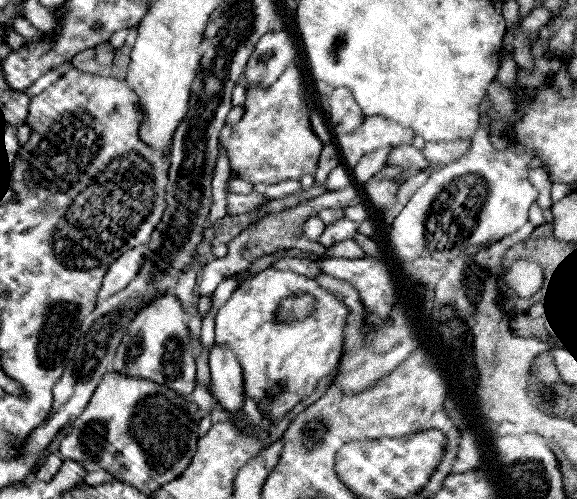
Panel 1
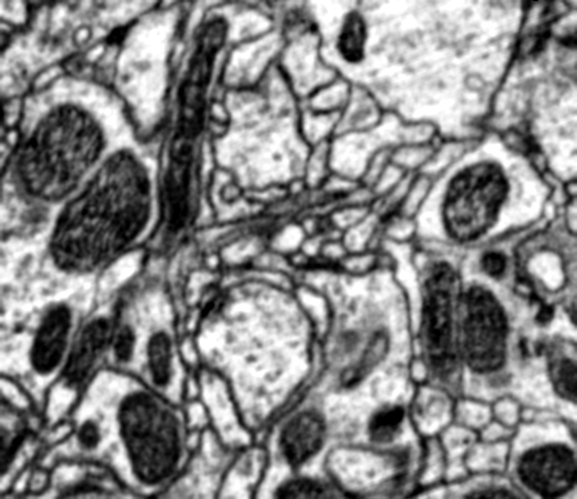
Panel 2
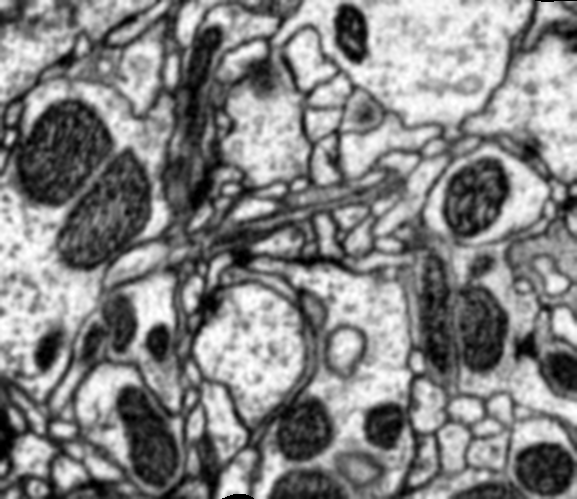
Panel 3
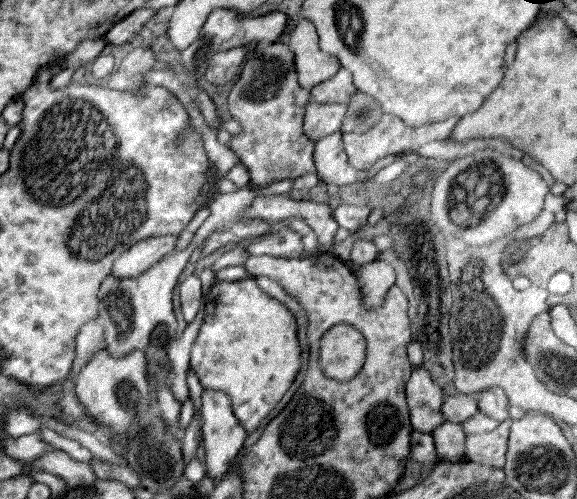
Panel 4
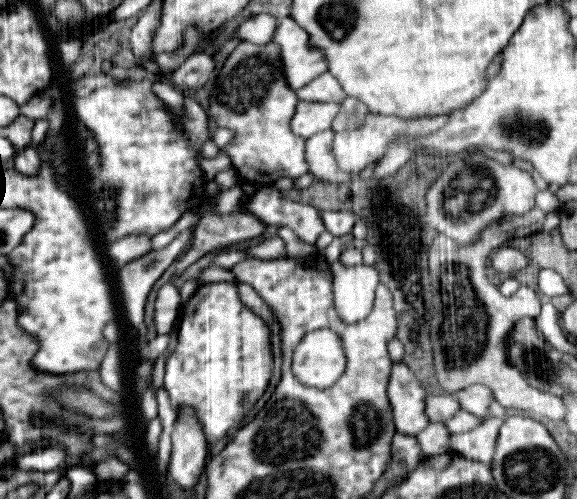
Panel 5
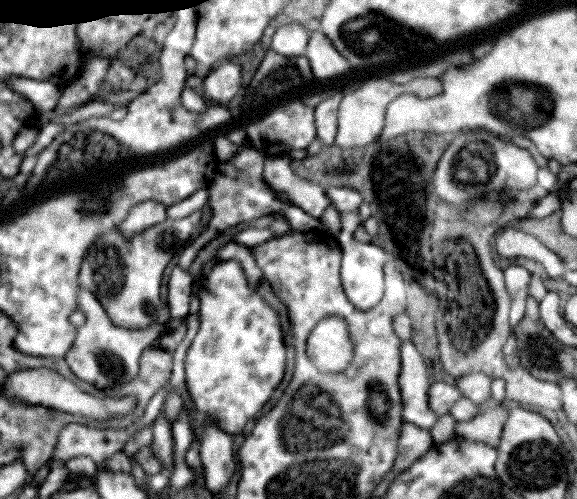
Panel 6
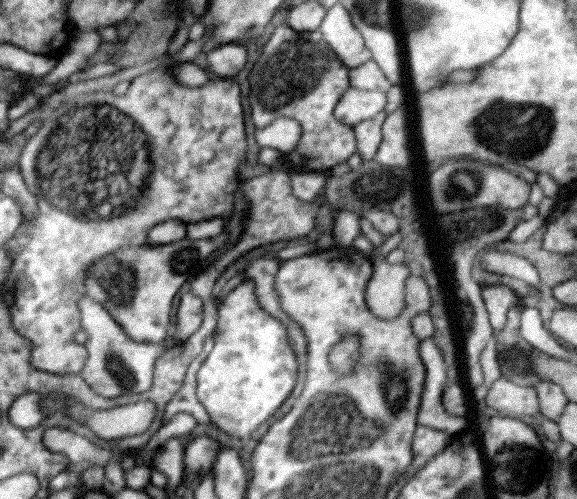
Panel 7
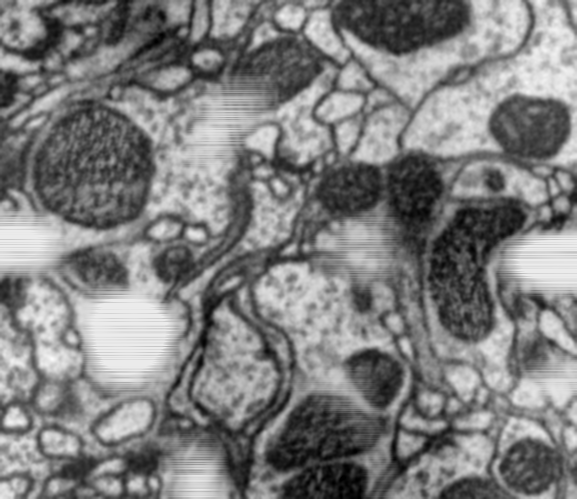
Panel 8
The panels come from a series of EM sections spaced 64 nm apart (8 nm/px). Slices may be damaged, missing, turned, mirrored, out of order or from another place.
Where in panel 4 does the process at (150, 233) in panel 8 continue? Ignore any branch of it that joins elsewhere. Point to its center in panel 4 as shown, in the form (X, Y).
(142, 255)

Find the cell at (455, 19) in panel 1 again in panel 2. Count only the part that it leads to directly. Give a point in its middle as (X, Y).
(432, 41)

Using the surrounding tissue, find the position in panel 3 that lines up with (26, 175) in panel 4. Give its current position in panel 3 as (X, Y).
(26, 175)

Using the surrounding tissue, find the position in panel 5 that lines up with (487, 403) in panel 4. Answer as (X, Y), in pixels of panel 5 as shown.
(476, 405)

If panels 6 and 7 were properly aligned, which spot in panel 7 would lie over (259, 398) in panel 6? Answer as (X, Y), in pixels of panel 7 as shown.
(271, 406)

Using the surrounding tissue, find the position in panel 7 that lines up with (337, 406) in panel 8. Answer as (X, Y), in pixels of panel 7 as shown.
(351, 404)

